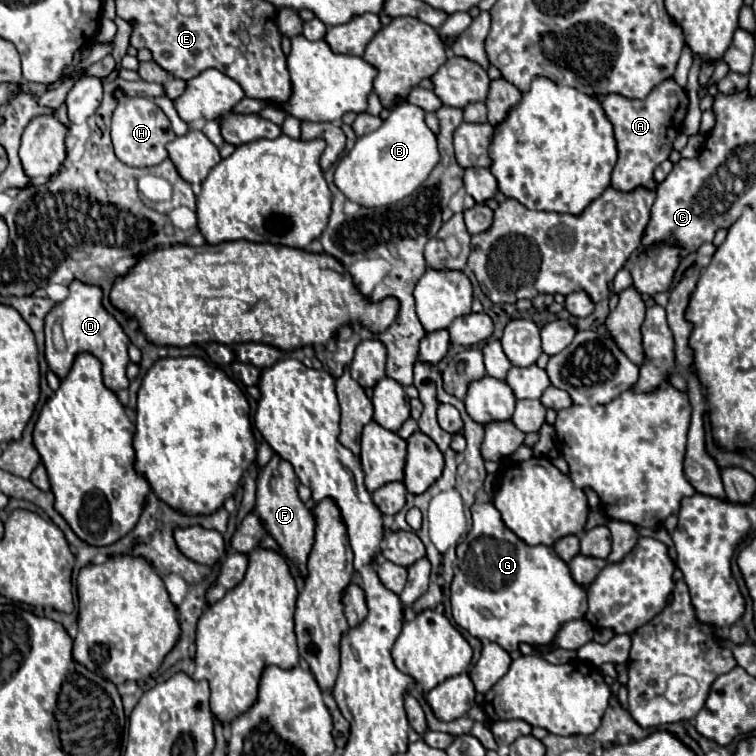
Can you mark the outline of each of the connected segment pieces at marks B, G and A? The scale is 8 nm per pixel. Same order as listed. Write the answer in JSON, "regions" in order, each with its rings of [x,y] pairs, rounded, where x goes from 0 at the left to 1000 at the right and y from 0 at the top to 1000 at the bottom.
{"regions":[[[[536,135],[517,146],[501,172],[472,183],[467,198],[443,222],[443,243],[478,272],[515,272],[549,254],[578,217],[578,183],[562,164],[562,146]]],[[[649,664],[626,667],[623,683],[626,696],[604,722],[604,754],[597,772],[599,817],[610,831],[681,862],[687,852],[724,852],[742,825],[774,815],[776,783],[758,770],[753,749],[731,735],[731,725],[700,725],[684,714],[663,693],[663,680]]],[[[888,103],[866,114],[861,124],[851,132],[832,132],[819,124],[800,127],[798,143],[811,164],[813,183],[816,183],[816,198],[819,198],[819,212],[808,233],[811,249],[837,251],[843,246],[853,246],[853,249],[866,246],[864,225],[869,222],[869,217],[885,209],[890,198],[890,185],[903,167],[909,140],[911,140],[909,122]]]]}

